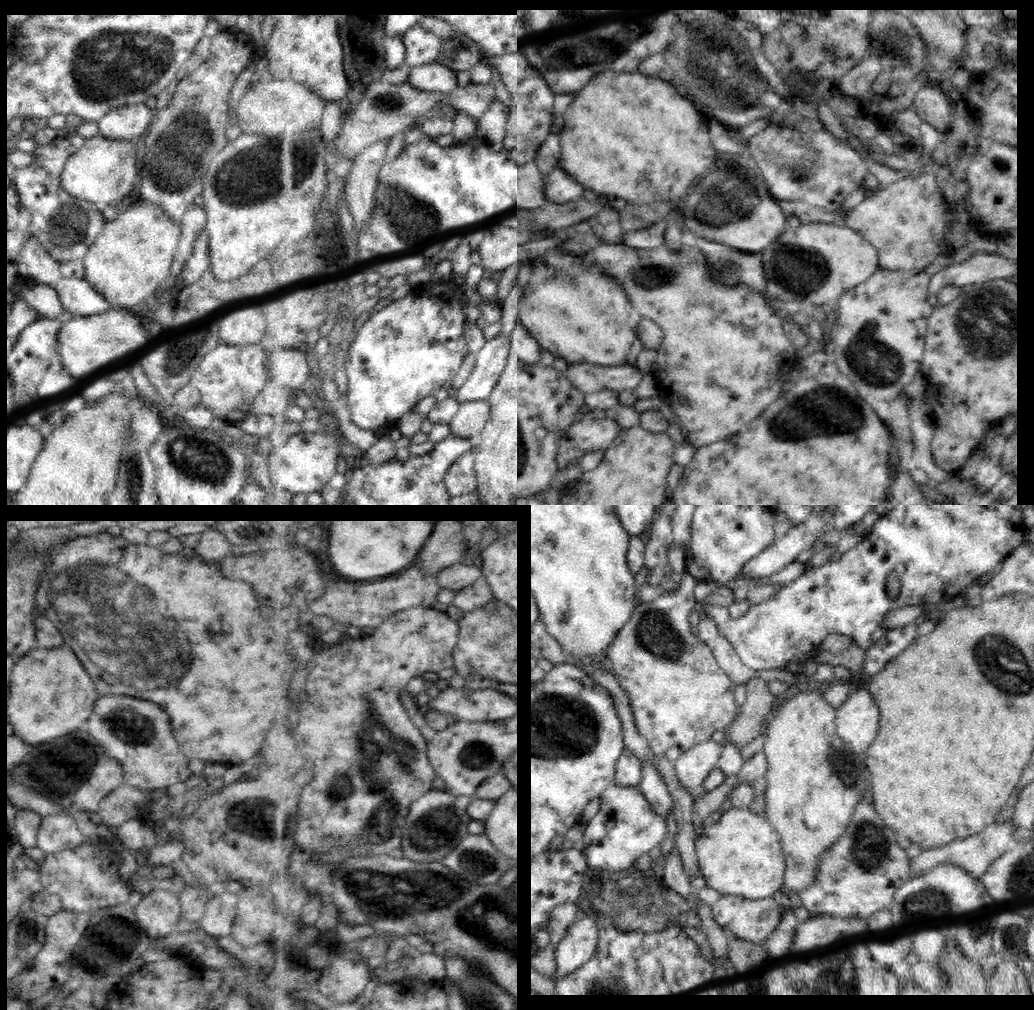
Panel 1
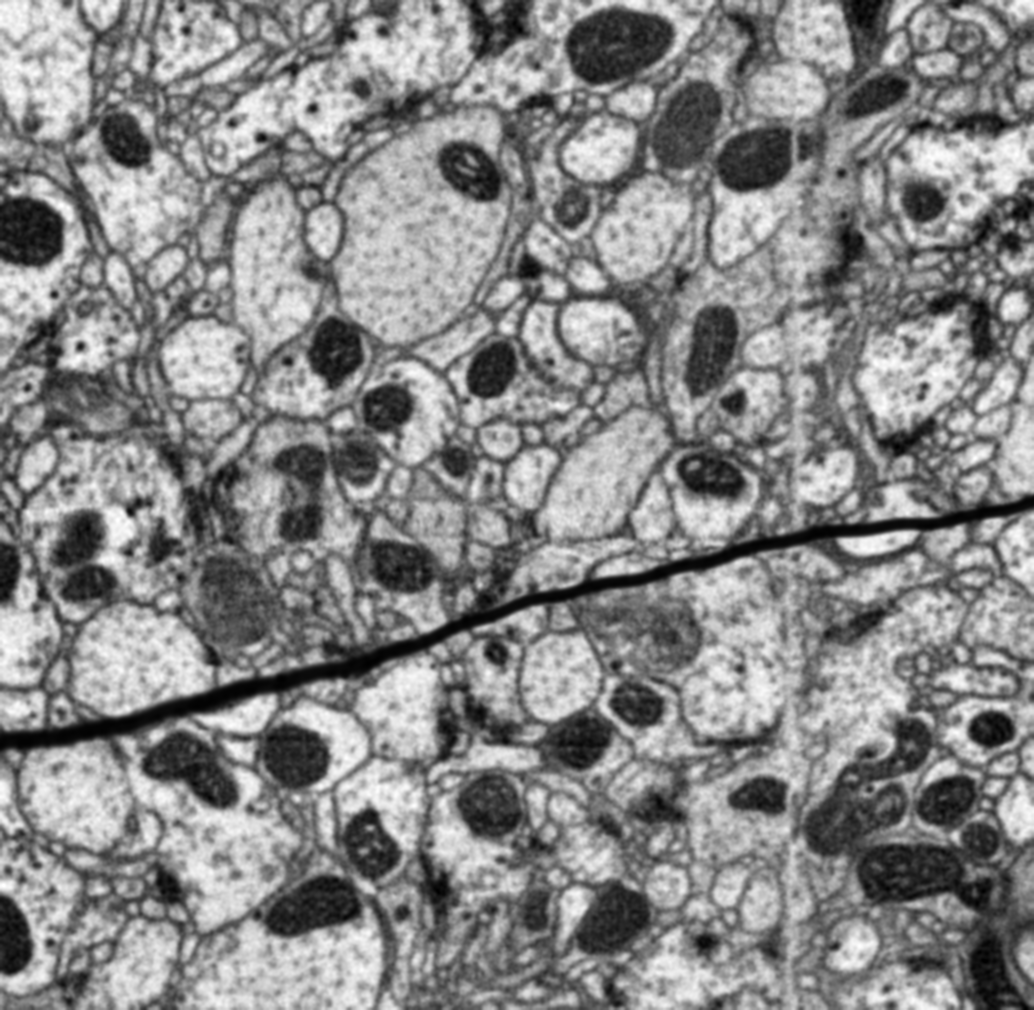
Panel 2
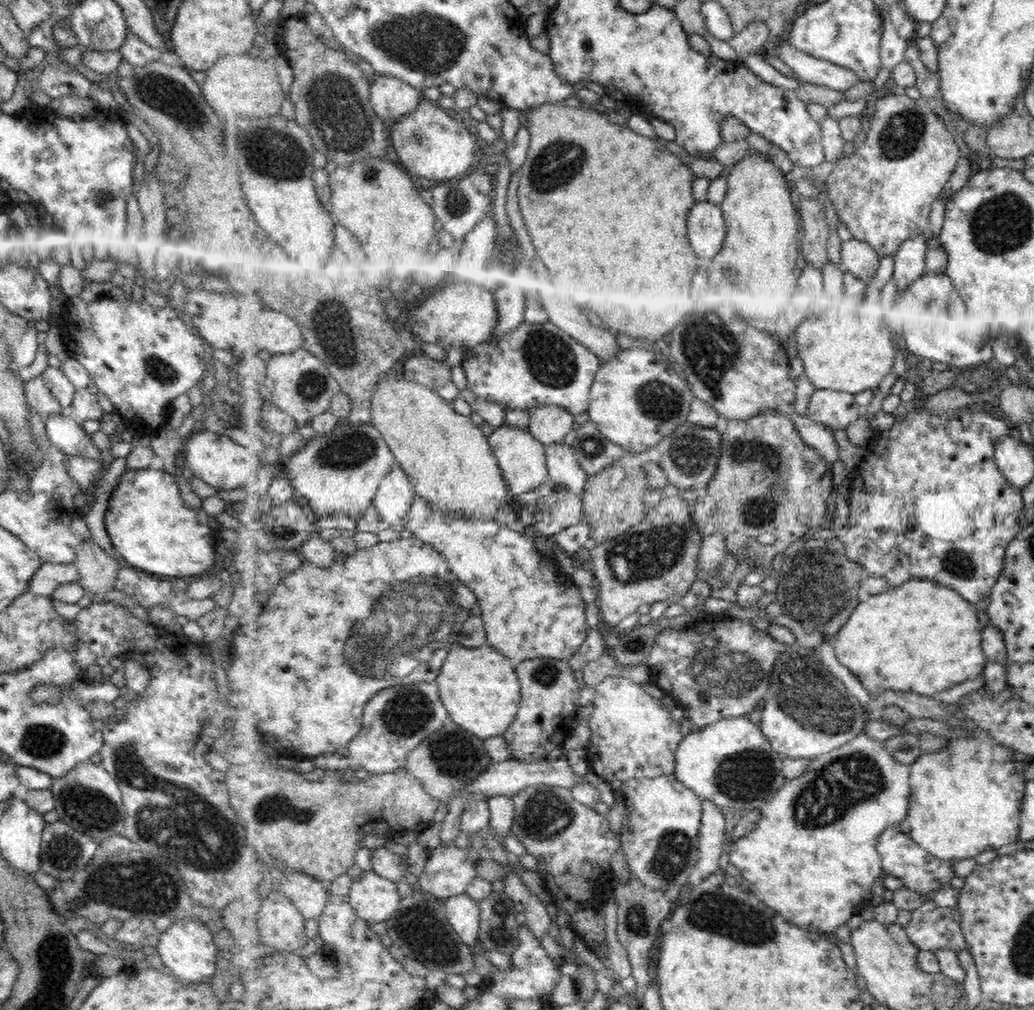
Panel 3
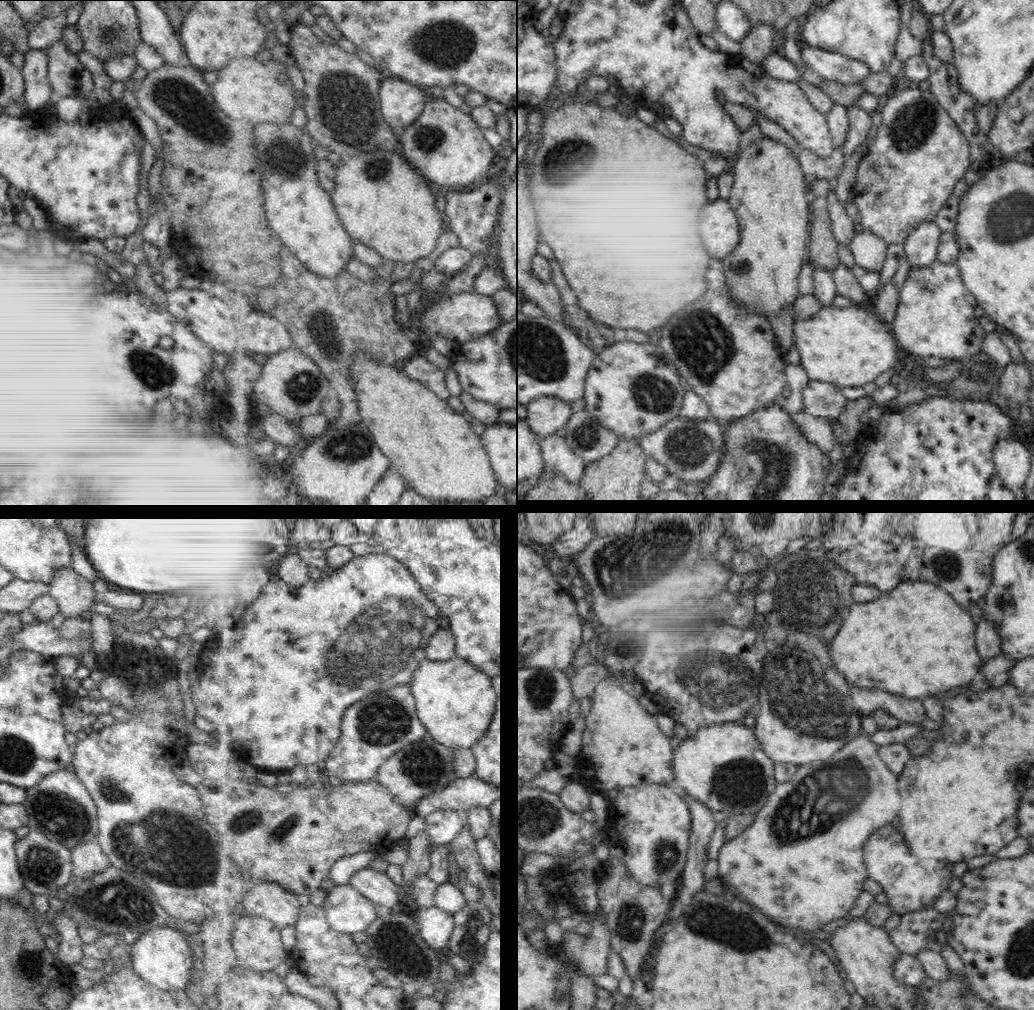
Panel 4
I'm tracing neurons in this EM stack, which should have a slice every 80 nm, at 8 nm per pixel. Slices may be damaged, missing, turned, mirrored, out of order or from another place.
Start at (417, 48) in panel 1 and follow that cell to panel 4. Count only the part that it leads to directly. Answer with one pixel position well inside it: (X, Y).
(109, 27)

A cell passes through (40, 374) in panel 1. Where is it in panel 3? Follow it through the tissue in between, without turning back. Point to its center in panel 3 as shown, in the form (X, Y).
(513, 303)

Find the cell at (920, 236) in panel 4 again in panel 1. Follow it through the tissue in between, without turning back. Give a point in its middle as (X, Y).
(651, 786)

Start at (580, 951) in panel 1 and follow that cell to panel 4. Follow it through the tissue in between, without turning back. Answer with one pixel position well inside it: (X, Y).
(1011, 458)

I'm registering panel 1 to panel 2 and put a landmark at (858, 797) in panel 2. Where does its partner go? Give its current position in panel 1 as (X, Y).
(349, 821)

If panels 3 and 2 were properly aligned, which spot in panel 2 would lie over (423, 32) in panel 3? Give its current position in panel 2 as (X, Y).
(602, 37)

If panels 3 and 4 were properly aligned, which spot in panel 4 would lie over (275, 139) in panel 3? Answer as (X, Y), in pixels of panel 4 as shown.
(283, 140)

